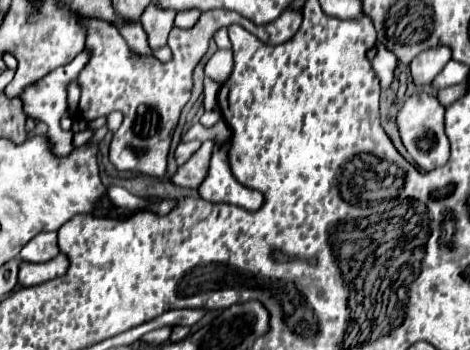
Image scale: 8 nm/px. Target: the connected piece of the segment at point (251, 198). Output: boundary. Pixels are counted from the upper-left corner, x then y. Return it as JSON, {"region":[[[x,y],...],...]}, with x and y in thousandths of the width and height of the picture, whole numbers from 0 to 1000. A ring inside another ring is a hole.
{"region":[[[487,391],[457,414],[445,494],[436,517],[423,529],[423,557],[449,580],[491,580],[491,586],[521,591],[526,603],[547,603],[555,597],[555,580],[564,580],[564,563],[551,546],[517,534],[496,506],[483,466],[489,400]]]}

